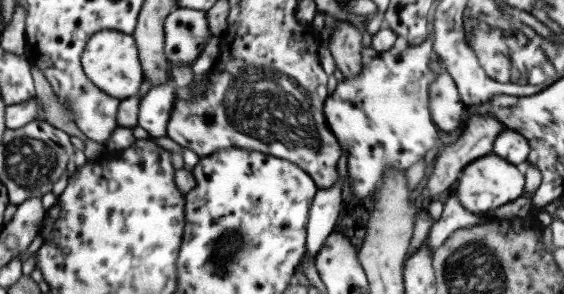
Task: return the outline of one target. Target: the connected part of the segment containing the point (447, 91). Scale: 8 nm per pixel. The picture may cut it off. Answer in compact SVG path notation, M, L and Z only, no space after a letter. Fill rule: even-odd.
M444 70L428 86L428 111L431 122L443 132L461 127L464 121L464 104L453 79Z

